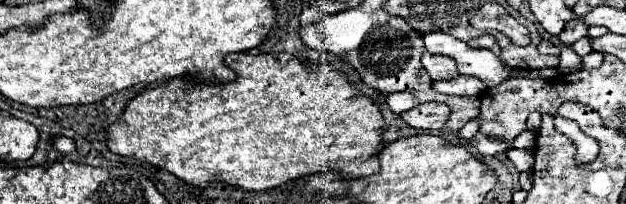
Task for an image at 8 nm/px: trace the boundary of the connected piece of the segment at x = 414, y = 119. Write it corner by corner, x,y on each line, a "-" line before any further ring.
422,103
412,111
402,113
402,119
414,127
414,129
422,129
422,131
438,131
444,127
444,123
450,117
450,109
444,103

